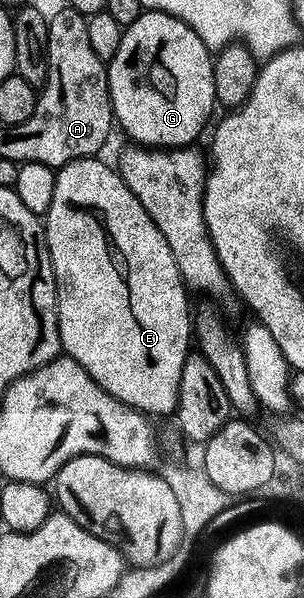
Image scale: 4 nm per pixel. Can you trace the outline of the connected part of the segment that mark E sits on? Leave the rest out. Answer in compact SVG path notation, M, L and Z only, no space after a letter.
M99 157L75 159L55 171L56 183L54 184L53 200L47 213L43 215L44 238L48 243L49 256L52 259L52 268L56 277L56 311L59 314L59 335L63 353L73 358L81 368L97 382L102 389L109 394L131 406L145 415L168 414L176 409L178 400L178 388L184 361L190 353L190 335L194 330L194 322L188 318L188 297L184 279L180 276L180 269L174 260L174 252L170 252L170 244L162 236L162 232L154 224L152 217L142 208L138 196L130 192L130 188L124 183L115 169L112 170L104 162L99 162Z

